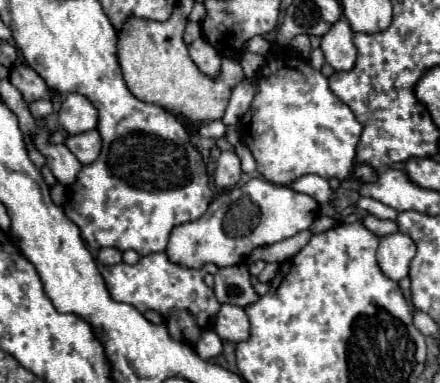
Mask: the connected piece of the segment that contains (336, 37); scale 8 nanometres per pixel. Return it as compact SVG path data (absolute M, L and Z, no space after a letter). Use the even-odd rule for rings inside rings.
M340 19L322 37L322 51L334 71L350 71L356 63L356 47L352 41L352 29L346 19Z

